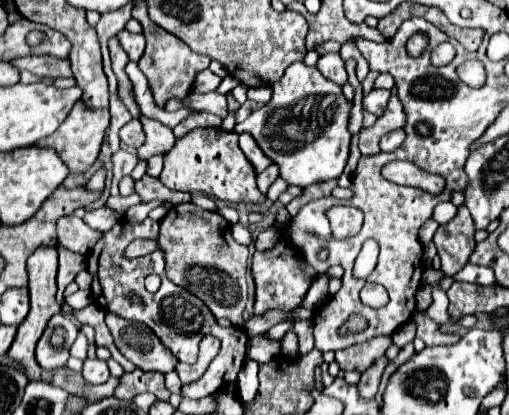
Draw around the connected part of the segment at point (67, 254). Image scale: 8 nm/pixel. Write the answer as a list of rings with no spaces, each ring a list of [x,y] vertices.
[[[59,247],[59,273],[57,273],[57,301],[63,303],[65,287],[75,279],[79,271],[85,269],[85,257],[73,253],[65,247]]]

